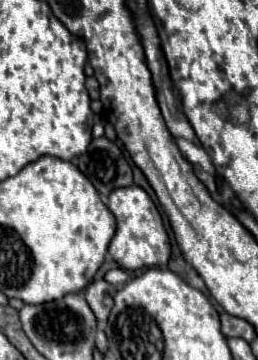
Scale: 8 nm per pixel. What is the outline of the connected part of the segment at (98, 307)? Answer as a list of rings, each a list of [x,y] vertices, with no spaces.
[[[95,279],[89,283],[89,287],[85,291],[85,299],[87,299],[89,307],[93,309],[99,323],[107,321],[111,305],[113,305],[113,295],[115,295],[115,289],[105,279]]]

